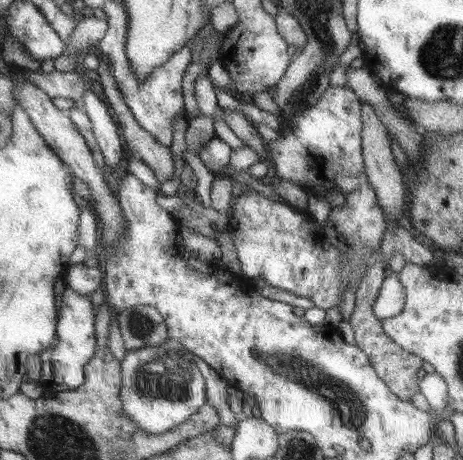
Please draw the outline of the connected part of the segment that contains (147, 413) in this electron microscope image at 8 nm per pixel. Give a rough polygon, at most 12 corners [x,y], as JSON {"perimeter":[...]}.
{"perimeter":[[170,339],[119,362],[123,411],[164,434],[207,401],[196,357]]}

